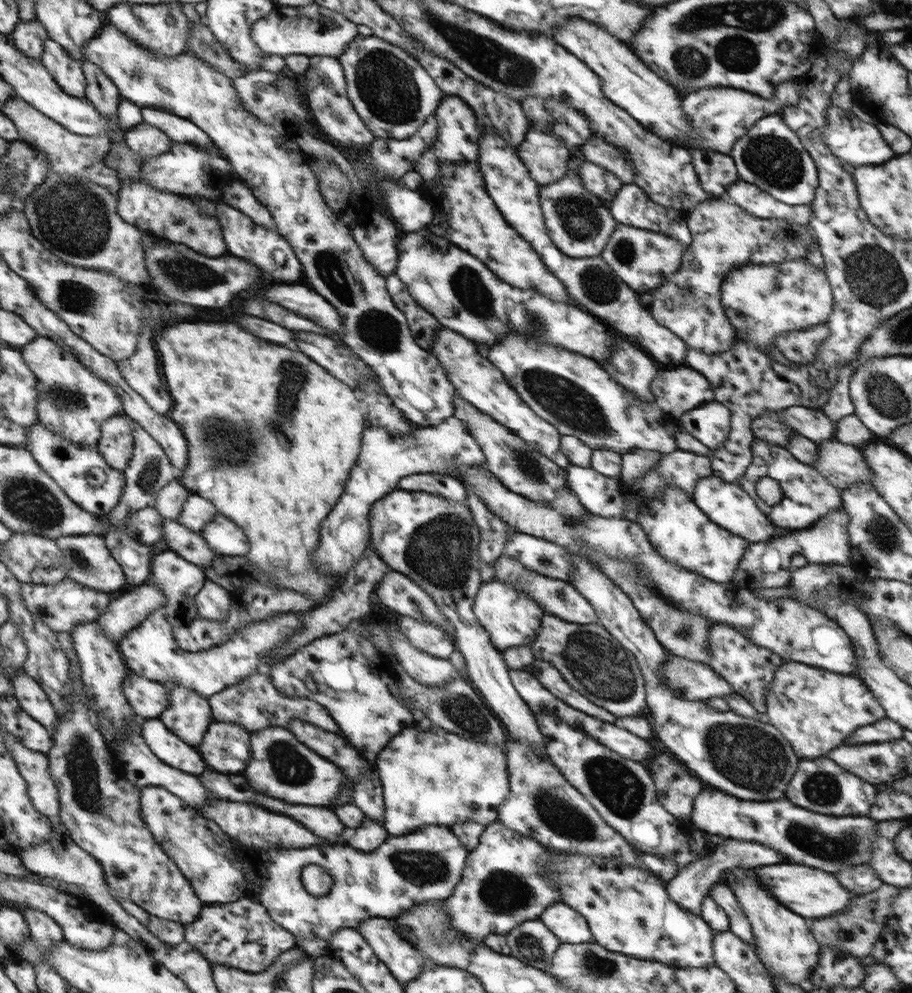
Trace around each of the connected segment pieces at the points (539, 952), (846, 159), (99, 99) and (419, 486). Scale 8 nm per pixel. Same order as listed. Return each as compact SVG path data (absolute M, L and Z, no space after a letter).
M541 919L526 921L504 935L511 955L533 968L548 968L562 942Z
M832 104L826 109L826 114L827 126L822 134L830 150L842 160L842 163L850 164L856 168L884 164L896 156L876 124L861 121L852 110L846 110Z
M88 60L85 64L86 77L88 77L89 91L87 96L97 104L97 107L111 119L118 119L118 110L122 91L114 80L96 63Z
M440 473L413 474L401 479L397 489L432 493L442 499L467 504L466 490L457 479Z

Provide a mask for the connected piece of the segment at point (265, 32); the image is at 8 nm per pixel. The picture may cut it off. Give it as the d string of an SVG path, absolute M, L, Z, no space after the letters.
M319 3L306 8L279 7L270 17L259 20L253 28L254 40L268 55L335 56L340 58L357 39L358 24Z

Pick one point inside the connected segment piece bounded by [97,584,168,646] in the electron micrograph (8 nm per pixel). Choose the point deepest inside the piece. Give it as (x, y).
(128, 611)

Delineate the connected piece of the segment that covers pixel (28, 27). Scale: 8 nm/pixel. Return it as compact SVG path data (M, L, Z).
M39 18L34 21L22 22L13 32L18 48L21 48L28 56L43 58L45 44L51 38L46 25Z

